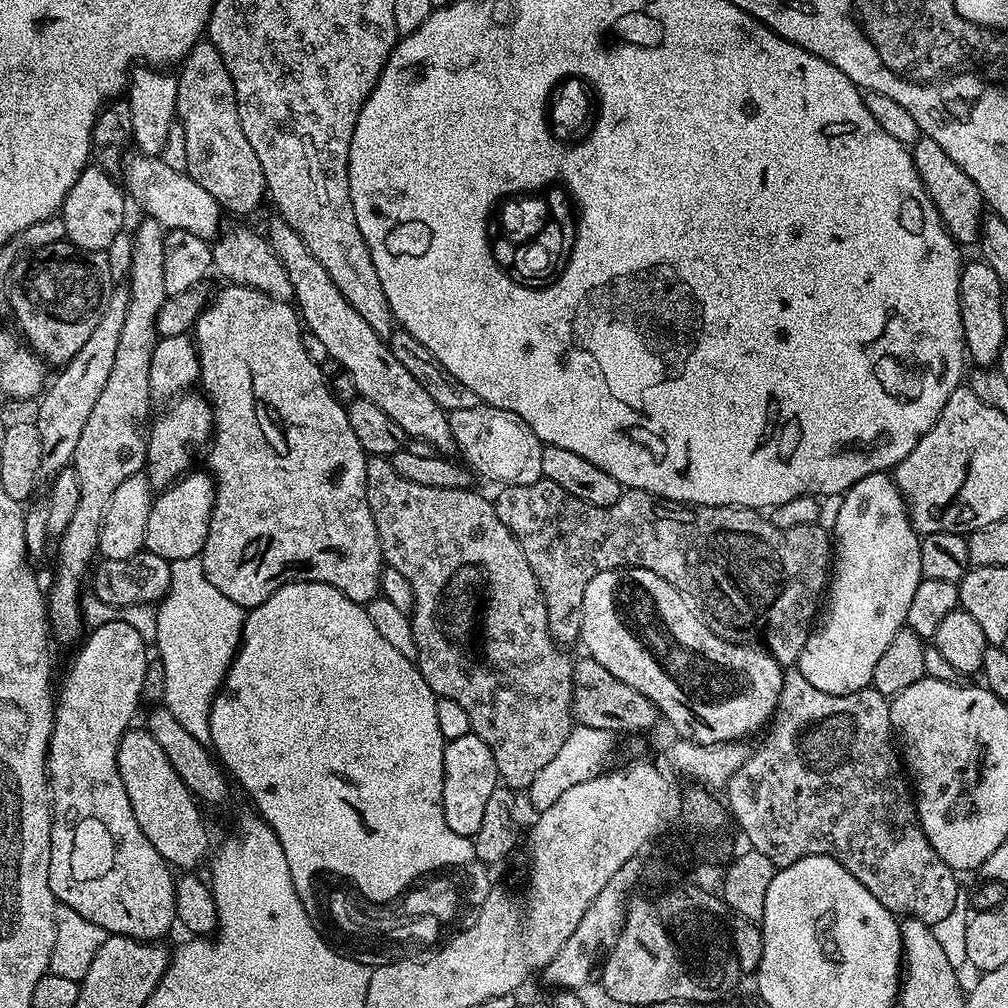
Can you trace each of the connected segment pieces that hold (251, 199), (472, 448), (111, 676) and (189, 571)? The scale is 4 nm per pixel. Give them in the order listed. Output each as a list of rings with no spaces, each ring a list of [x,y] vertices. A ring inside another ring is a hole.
[[[207,38],[194,45],[184,57],[176,76],[178,102],[176,118],[178,128],[184,131],[184,164],[188,176],[219,202],[225,213],[237,212],[248,216],[263,200],[268,187],[262,162],[238,122],[238,106],[234,98],[234,82],[222,62],[222,54]]]
[[[481,402],[476,408],[454,409],[448,412],[448,425],[452,431],[452,440],[456,450],[460,450],[463,463],[472,470],[477,477],[485,476],[493,480],[496,486],[517,484],[526,486],[542,479],[542,445],[539,438],[514,414],[511,410],[492,408],[489,404]]]
[[[114,621],[101,624],[91,629],[83,637],[82,643],[75,649],[76,657],[68,664],[64,672],[64,681],[59,681],[58,691],[54,696],[54,711],[52,714],[52,737],[48,739],[48,790],[52,801],[52,825],[50,826],[50,890],[61,905],[76,910],[82,918],[100,926],[107,934],[129,936],[135,940],[149,942],[159,941],[177,923],[174,894],[176,882],[173,869],[150,846],[150,838],[142,834],[142,826],[138,826],[138,818],[134,818],[134,809],[130,806],[130,798],[126,798],[126,786],[122,786],[122,774],[118,774],[118,746],[124,733],[133,727],[132,719],[136,716],[136,707],[141,707],[144,695],[144,679],[150,659],[149,645],[142,640],[141,635],[127,622]]]
[[[199,556],[178,558],[170,563],[170,586],[164,599],[159,601],[155,609],[157,616],[157,638],[154,648],[158,651],[158,659],[162,662],[162,670],[166,678],[164,699],[162,704],[169,708],[170,713],[178,720],[184,730],[200,741],[207,741],[208,719],[212,709],[212,700],[224,682],[224,675],[236,656],[236,649],[240,646],[240,638],[244,634],[245,609],[239,604],[230,602],[218,586],[212,585],[210,578],[206,578],[206,570],[202,566]]]

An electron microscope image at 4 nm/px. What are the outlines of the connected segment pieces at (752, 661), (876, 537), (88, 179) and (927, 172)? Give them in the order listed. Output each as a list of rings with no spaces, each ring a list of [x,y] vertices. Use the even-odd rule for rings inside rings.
[[[615,568],[614,570],[599,572],[594,578],[590,578],[590,586],[586,586],[586,598],[582,598],[580,640],[582,644],[588,647],[585,648],[587,655],[593,656],[598,662],[598,666],[606,666],[606,670],[610,670],[610,674],[614,674],[614,678],[622,678],[622,682],[626,682],[626,686],[634,686],[634,690],[638,690],[638,694],[646,694],[646,698],[650,698],[650,702],[654,702],[654,706],[659,710],[663,723],[668,723],[676,731],[675,735],[679,739],[692,740],[695,744],[740,742],[748,738],[744,736],[758,731],[764,723],[767,725],[777,711],[782,694],[785,669],[772,656],[772,653],[760,646],[751,648],[751,643],[748,642],[718,638],[705,624],[703,616],[693,607],[688,597],[683,596],[674,586],[670,586],[670,582],[666,582],[666,578],[658,578],[658,574],[654,574],[654,570]]]
[[[875,472],[854,482],[854,486],[850,486],[839,497],[838,503],[836,521],[830,524],[830,536],[835,548],[830,557],[826,607],[822,619],[808,633],[806,646],[802,646],[798,661],[802,678],[826,694],[850,694],[871,685],[874,666],[878,658],[882,658],[886,646],[890,646],[894,634],[905,627],[906,610],[910,610],[914,590],[918,590],[922,579],[921,537],[912,527],[908,505],[900,495],[895,479],[888,472]]]
[[[89,166],[84,169],[84,173],[80,175],[78,178],[78,182],[74,182],[74,186],[70,186],[70,194],[66,194],[66,198],[64,199],[64,207],[62,209],[62,217],[64,216],[64,232],[66,235],[67,243],[73,244],[76,248],[81,248],[82,250],[86,250],[87,252],[103,252],[105,250],[111,249],[111,244],[115,242],[116,235],[120,232],[120,227],[124,224],[124,200],[126,204],[126,192],[123,187],[120,187],[118,184],[116,186],[115,180],[109,173],[103,172],[102,169],[97,168],[95,166]]]
[[[921,135],[915,144],[911,145],[912,161],[918,170],[918,178],[922,178],[922,186],[926,194],[934,202],[944,228],[956,241],[957,245],[975,245],[981,238],[981,223],[986,216],[986,205],[978,186],[970,182],[970,174],[966,174],[950,158],[934,138]]]

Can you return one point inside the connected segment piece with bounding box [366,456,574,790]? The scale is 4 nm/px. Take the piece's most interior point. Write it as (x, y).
(479, 621)

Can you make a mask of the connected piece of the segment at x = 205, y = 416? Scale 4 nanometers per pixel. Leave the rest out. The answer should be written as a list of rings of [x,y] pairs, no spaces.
[[[184,394],[171,405],[165,416],[160,416],[152,424],[152,429],[147,429],[146,439],[148,441],[148,458],[146,461],[146,475],[153,489],[163,490],[172,485],[193,467],[192,451],[199,444],[207,445],[212,435],[214,427],[214,408],[203,395],[192,396],[193,394]]]

